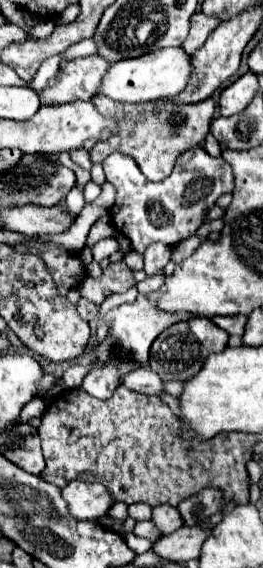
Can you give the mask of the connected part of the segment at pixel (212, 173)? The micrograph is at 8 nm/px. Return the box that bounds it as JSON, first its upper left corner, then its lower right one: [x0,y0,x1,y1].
[104,147,234,253]

